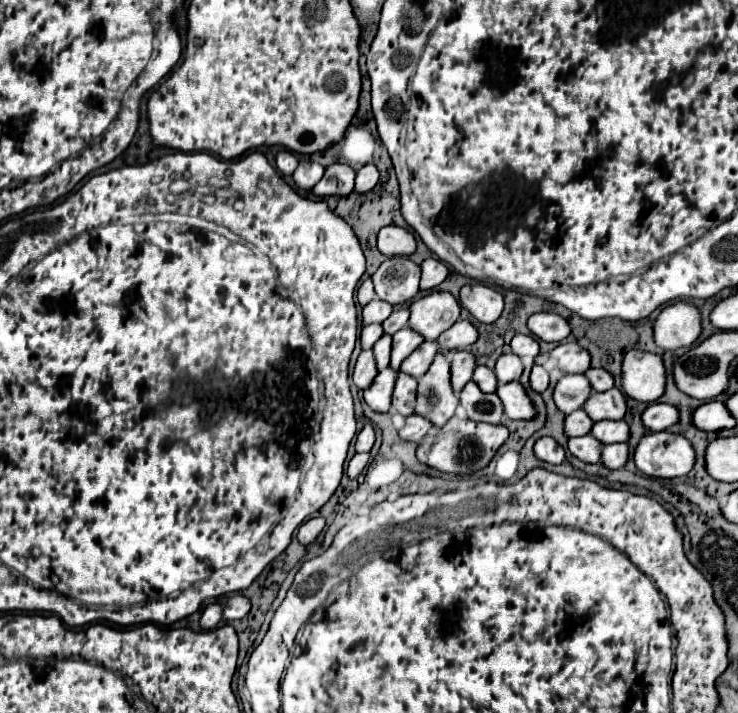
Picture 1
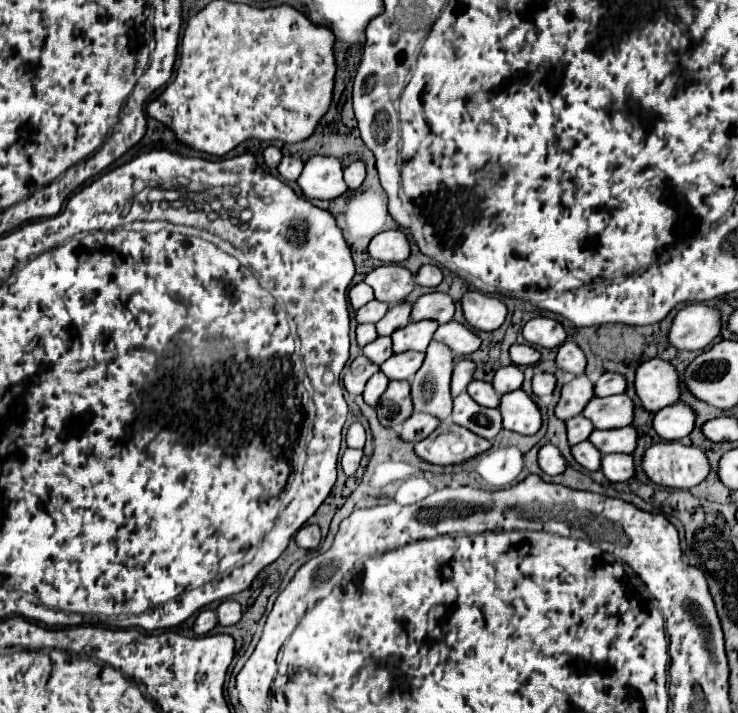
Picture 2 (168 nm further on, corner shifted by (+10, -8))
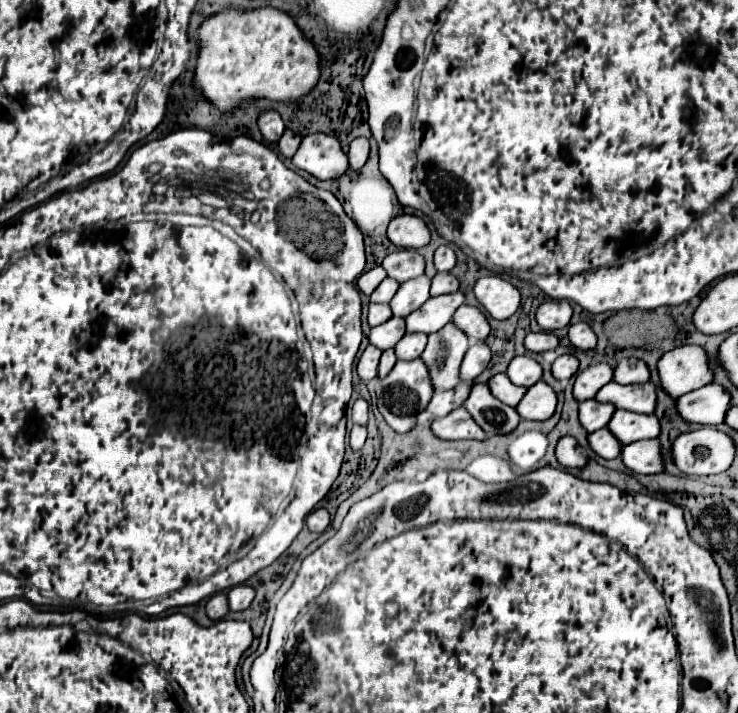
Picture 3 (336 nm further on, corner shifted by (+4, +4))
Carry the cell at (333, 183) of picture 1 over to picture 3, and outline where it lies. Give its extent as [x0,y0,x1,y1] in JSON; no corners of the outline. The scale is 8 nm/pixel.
[292,132,348,180]

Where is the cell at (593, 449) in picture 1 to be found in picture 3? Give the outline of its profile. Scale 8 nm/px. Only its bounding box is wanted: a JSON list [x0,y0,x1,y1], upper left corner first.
[588,428,622,460]

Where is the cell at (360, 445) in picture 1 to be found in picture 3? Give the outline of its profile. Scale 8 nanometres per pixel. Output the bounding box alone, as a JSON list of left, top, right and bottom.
[352,398,368,426]

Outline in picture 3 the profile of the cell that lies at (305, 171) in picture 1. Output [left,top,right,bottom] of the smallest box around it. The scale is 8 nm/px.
[278,130,302,158]

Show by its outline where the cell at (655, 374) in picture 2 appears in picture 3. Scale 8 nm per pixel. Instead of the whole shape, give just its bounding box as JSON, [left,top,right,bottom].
[658,344,712,398]

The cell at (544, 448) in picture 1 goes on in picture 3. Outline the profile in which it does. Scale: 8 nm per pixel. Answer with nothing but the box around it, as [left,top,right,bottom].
[556,436,586,468]

